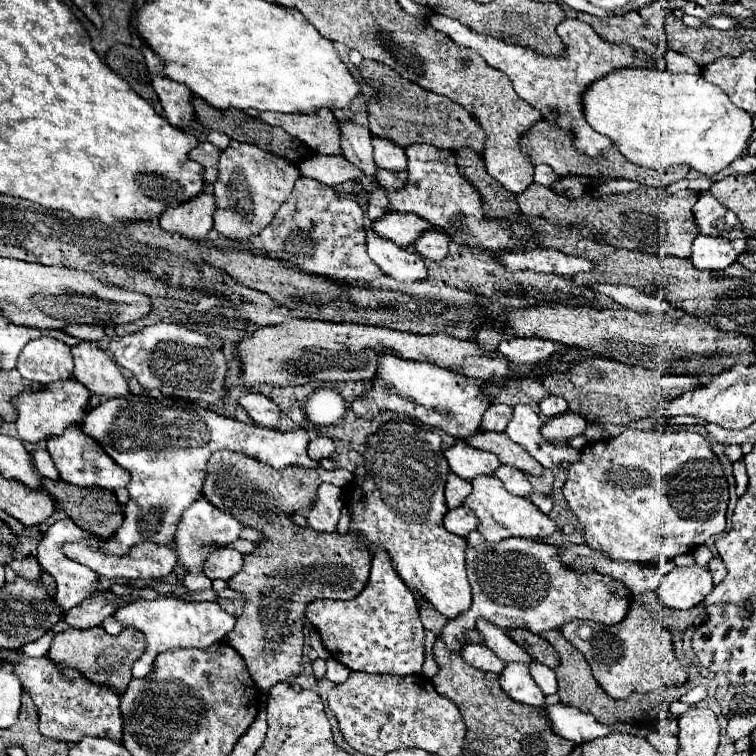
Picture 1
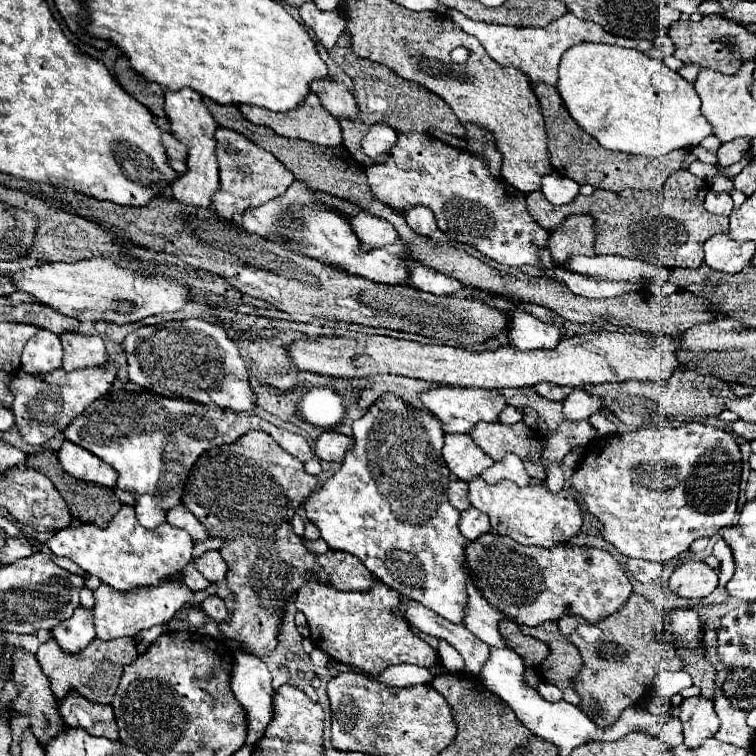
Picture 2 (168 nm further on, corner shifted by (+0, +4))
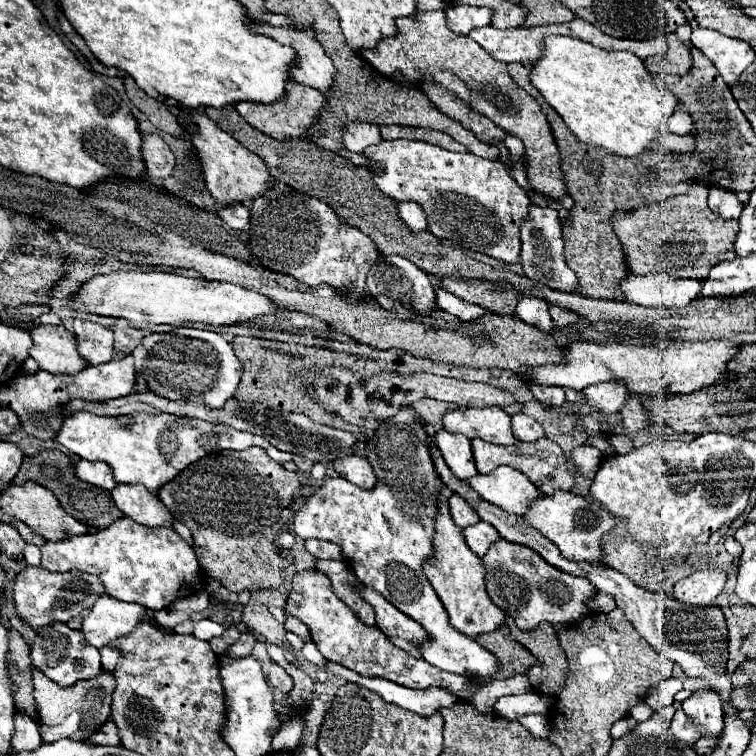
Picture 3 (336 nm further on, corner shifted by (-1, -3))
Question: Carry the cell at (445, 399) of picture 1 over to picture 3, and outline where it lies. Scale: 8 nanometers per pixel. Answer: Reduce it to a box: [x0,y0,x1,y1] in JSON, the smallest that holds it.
[444,406,514,444]

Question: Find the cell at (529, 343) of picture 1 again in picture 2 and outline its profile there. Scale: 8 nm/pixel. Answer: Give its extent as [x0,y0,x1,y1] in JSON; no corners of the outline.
[507,309,563,351]

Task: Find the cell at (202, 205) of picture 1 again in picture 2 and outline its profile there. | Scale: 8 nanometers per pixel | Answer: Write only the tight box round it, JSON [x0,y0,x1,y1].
[165,89,219,213]

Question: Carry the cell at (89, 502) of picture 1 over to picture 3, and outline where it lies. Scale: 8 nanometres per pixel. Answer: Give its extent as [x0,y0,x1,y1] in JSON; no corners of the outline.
[12,450,124,528]

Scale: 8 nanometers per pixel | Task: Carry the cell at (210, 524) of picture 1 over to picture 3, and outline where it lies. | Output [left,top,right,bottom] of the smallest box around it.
[80,594,146,648]

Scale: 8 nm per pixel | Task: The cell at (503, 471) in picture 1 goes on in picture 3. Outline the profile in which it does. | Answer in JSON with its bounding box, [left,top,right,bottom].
[468,466,540,516]

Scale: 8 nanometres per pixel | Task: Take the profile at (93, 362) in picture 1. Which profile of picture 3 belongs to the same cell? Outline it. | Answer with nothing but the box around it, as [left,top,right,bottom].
[28,324,86,374]

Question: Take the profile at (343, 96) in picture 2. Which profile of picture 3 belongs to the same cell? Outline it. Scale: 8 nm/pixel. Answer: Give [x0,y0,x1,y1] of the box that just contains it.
[250,20,336,96]

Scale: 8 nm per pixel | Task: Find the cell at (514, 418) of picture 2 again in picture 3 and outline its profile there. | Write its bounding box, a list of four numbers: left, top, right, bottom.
[512,412,542,442]

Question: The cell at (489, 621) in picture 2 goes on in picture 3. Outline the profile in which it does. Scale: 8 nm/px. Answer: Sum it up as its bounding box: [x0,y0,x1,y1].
[422,490,504,636]

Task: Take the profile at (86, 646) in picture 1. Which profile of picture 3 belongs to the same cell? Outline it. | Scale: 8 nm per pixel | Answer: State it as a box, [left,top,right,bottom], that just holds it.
[32,670,116,742]

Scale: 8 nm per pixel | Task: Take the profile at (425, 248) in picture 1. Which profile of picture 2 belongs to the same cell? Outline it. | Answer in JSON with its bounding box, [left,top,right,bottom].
[405,207,437,237]

